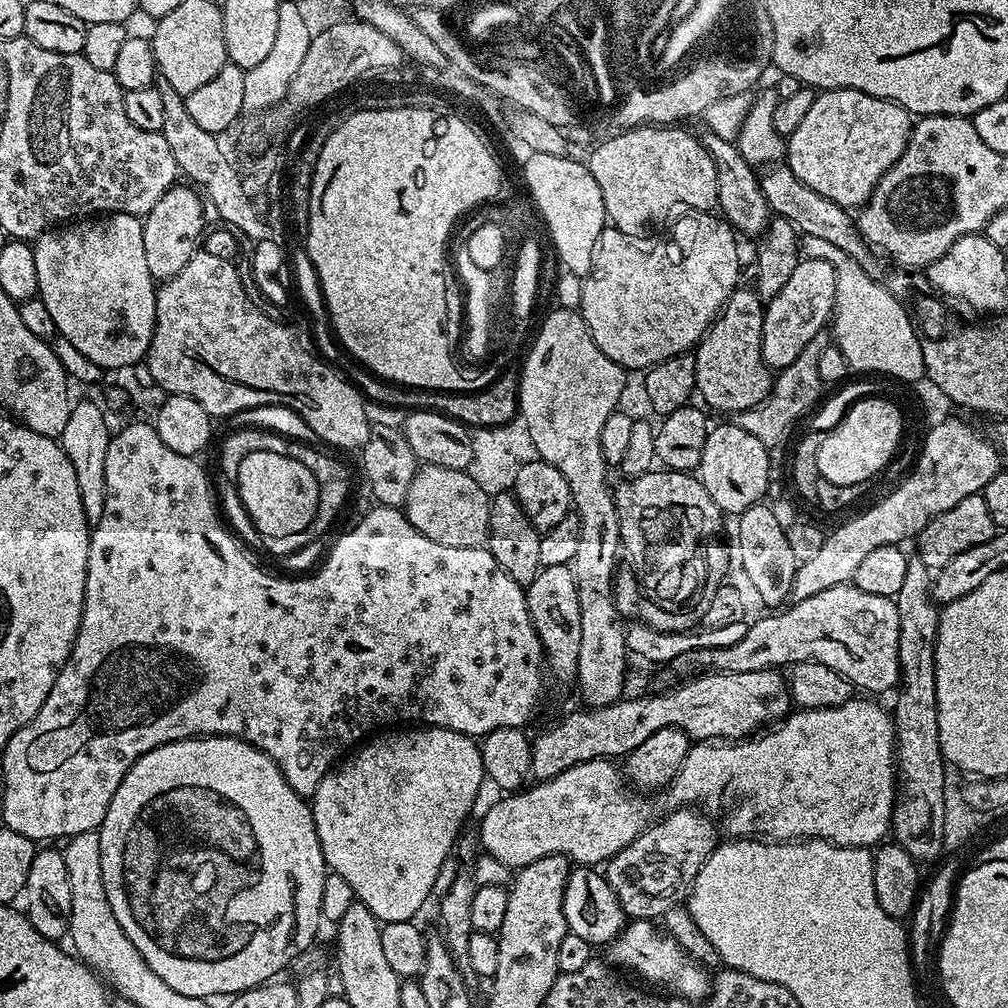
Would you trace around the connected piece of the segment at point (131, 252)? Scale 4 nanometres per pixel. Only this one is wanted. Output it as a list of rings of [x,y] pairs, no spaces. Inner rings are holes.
[[[113,212],[99,218],[84,218],[59,230],[49,230],[32,244],[34,266],[38,266],[38,298],[46,302],[57,333],[101,370],[128,368],[145,359],[156,325],[157,281],[146,266],[141,217]]]

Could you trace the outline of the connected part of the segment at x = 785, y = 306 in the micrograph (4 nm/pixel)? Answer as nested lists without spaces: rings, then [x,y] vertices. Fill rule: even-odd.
[[[801,259],[794,269],[794,274],[787,279],[786,286],[779,291],[778,296],[766,304],[764,309],[764,333],[762,334],[762,352],[769,369],[779,370],[790,366],[798,354],[814,338],[814,334],[825,331],[826,325],[833,319],[836,307],[836,266],[829,260]]]

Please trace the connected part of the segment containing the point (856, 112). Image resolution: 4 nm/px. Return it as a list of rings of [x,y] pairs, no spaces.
[[[830,88],[817,95],[814,106],[806,113],[806,118],[787,139],[786,165],[800,183],[817,194],[837,203],[847,210],[859,210],[868,203],[878,182],[894,166],[908,146],[914,123],[913,113],[892,100],[874,98],[853,88]]]

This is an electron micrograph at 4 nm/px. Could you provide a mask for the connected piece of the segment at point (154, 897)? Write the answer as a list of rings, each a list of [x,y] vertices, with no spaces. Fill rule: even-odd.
[[[198,736],[191,740],[163,744],[146,754],[142,754],[142,758],[138,758],[138,762],[134,762],[134,766],[130,766],[126,778],[122,778],[122,786],[118,786],[118,790],[114,790],[114,798],[106,810],[106,818],[101,822],[98,831],[100,833],[100,857],[102,858],[102,882],[106,886],[106,898],[110,902],[110,910],[114,910],[114,918],[118,918],[118,926],[122,926],[126,938],[130,938],[130,942],[134,942],[138,954],[142,954],[142,958],[150,966],[150,970],[154,970],[154,974],[158,974],[158,978],[162,978],[162,982],[166,982],[166,986],[170,986],[170,990],[178,990],[178,994],[205,998],[213,998],[212,996],[231,998],[244,992],[247,988],[257,988],[260,984],[269,983],[273,978],[279,977],[276,975],[299,952],[304,952],[311,946],[312,939],[316,936],[316,927],[322,924],[320,911],[322,910],[322,882],[326,875],[326,865],[309,801],[292,789],[286,782],[280,767],[266,753],[258,750],[252,744],[246,743],[245,740],[239,740],[236,736]]]

